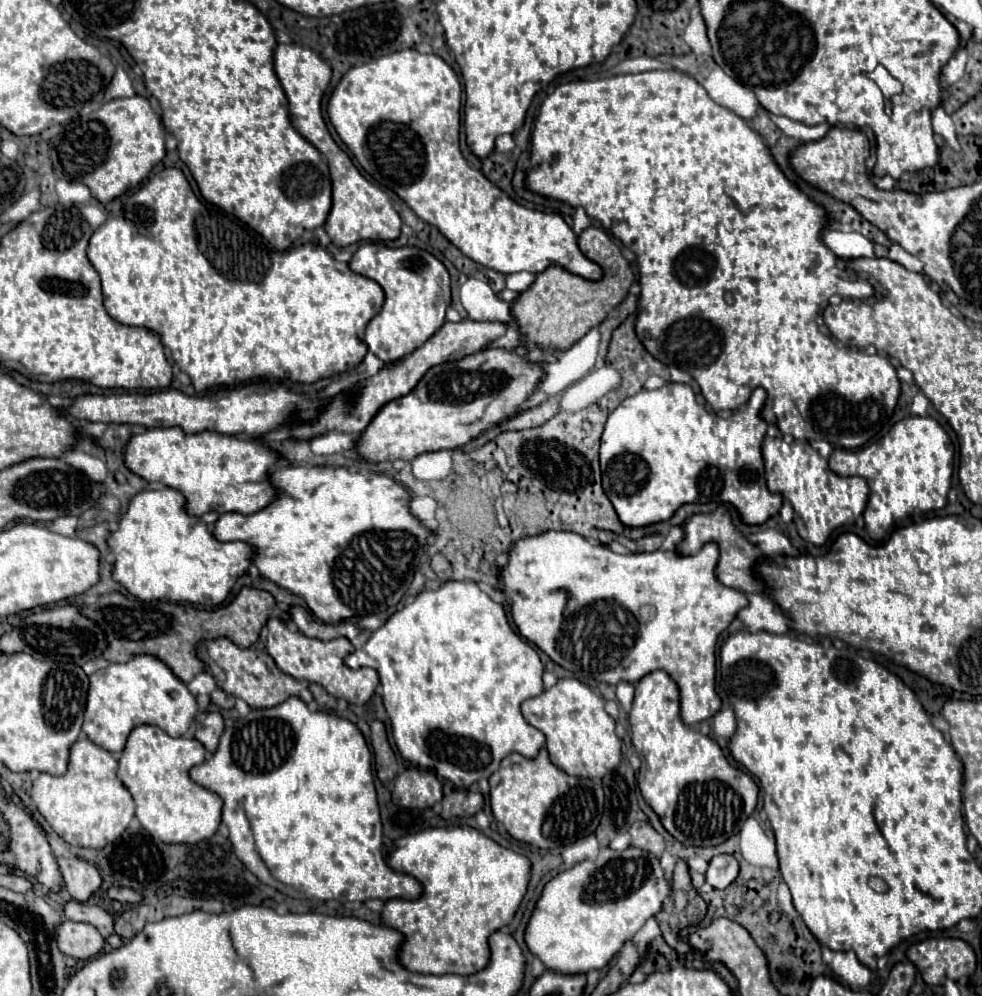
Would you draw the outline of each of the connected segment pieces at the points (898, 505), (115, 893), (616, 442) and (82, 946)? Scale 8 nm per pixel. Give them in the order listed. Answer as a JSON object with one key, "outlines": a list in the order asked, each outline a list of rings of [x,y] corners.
{"outlines":[[[[907,417],[897,421],[879,441],[861,449],[835,449],[829,467],[837,475],[859,475],[867,481],[871,495],[863,513],[873,539],[883,539],[891,527],[913,511],[933,511],[947,503],[953,475],[953,443],[943,427],[931,417]]],[[[109,887],[107,895],[111,899],[117,899],[117,901],[129,901],[129,903],[133,903],[133,901],[137,903],[139,901],[139,895],[129,887]]],[[[667,383],[665,387],[661,389],[655,389],[655,391],[647,391],[647,389],[641,389],[637,395],[633,397],[627,397],[607,419],[605,423],[605,431],[603,431],[603,437],[601,437],[601,473],[603,473],[603,489],[607,493],[607,497],[611,499],[621,523],[625,523],[627,527],[643,527],[643,525],[651,525],[651,523],[659,523],[659,521],[667,521],[675,509],[683,503],[709,503],[709,501],[721,501],[721,503],[731,503],[737,507],[743,523],[749,523],[749,525],[759,525],[759,523],[765,523],[769,517],[777,515],[779,509],[781,509],[781,495],[773,495],[769,489],[767,489],[767,483],[765,483],[765,465],[763,465],[763,457],[761,457],[761,443],[763,443],[763,437],[765,437],[765,429],[767,429],[767,423],[759,417],[759,411],[763,407],[763,401],[765,401],[767,393],[763,391],[763,388],[758,387],[753,390],[749,401],[737,409],[729,419],[723,419],[723,417],[717,417],[717,415],[711,415],[707,411],[703,411],[699,405],[697,405],[697,399],[695,399],[695,393],[689,385],[679,385],[679,383]]],[[[63,921],[55,927],[57,933],[57,947],[63,955],[75,957],[75,959],[91,959],[101,949],[105,939],[99,935],[99,931],[91,923],[75,923],[75,921]]]]}

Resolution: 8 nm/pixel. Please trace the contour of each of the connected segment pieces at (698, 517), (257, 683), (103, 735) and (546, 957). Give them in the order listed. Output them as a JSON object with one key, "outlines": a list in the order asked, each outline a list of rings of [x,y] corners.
{"outlines":[[[[725,505],[717,507],[711,513],[695,513],[691,515],[683,525],[683,539],[679,541],[677,545],[677,553],[679,555],[695,555],[705,543],[709,541],[715,541],[719,545],[719,563],[717,563],[717,569],[715,569],[715,575],[717,579],[727,585],[727,587],[733,587],[733,589],[739,589],[739,591],[755,591],[755,593],[763,593],[763,585],[761,581],[757,581],[757,577],[753,575],[753,565],[763,557],[759,553],[759,549],[755,549],[731,523],[731,513]]],[[[219,637],[219,639],[213,639],[213,641],[203,641],[201,643],[209,657],[225,671],[227,679],[225,683],[221,685],[221,689],[233,697],[239,697],[243,699],[249,707],[273,707],[277,703],[283,703],[287,697],[295,695],[299,699],[303,699],[305,703],[311,703],[313,701],[313,693],[309,691],[307,683],[303,681],[297,681],[293,679],[291,675],[283,673],[275,663],[273,663],[273,657],[267,655],[265,651],[261,649],[239,649],[233,641],[225,639],[225,637]]],[[[137,655],[137,659],[131,659],[129,663],[111,663],[109,667],[95,671],[89,679],[91,679],[91,685],[89,685],[87,705],[85,705],[83,731],[95,745],[99,745],[111,753],[121,751],[125,747],[125,739],[131,733],[131,729],[137,725],[143,725],[143,723],[157,725],[171,737],[181,737],[189,729],[189,725],[193,723],[193,717],[197,713],[197,701],[187,691],[185,683],[181,679],[177,679],[165,663],[161,663],[157,657],[151,657],[151,655]]],[[[629,847],[621,853],[613,849],[601,849],[595,861],[581,861],[545,883],[541,897],[535,903],[535,909],[525,927],[525,943],[529,951],[555,973],[579,975],[603,969],[623,947],[623,943],[629,941],[649,917],[661,911],[667,891],[669,887],[663,877],[659,859],[653,853],[635,847]]]]}

